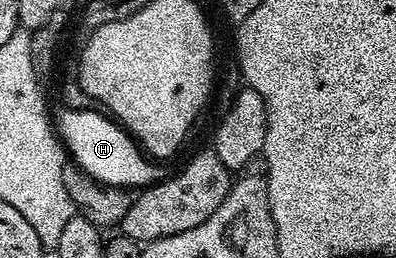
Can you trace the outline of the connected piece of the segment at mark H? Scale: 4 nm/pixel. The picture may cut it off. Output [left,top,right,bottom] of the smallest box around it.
[52,108,164,188]

